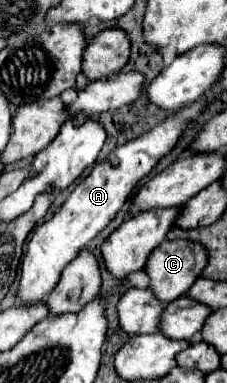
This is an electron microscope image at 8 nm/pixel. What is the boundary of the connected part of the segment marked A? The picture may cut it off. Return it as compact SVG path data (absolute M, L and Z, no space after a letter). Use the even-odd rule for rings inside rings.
M196 104L190 110L184 110L174 118L168 118L166 122L158 124L142 138L136 138L130 144L116 148L104 162L92 168L92 172L74 188L74 192L68 196L68 200L62 204L60 210L34 230L26 248L26 256L22 260L22 280L16 290L20 306L40 304L54 290L62 270L82 252L82 248L86 248L86 244L98 232L106 228L106 224L124 206L126 198L130 196L138 180L144 178L156 166L156 162L174 148L186 122L194 120L202 108L204 104Z

